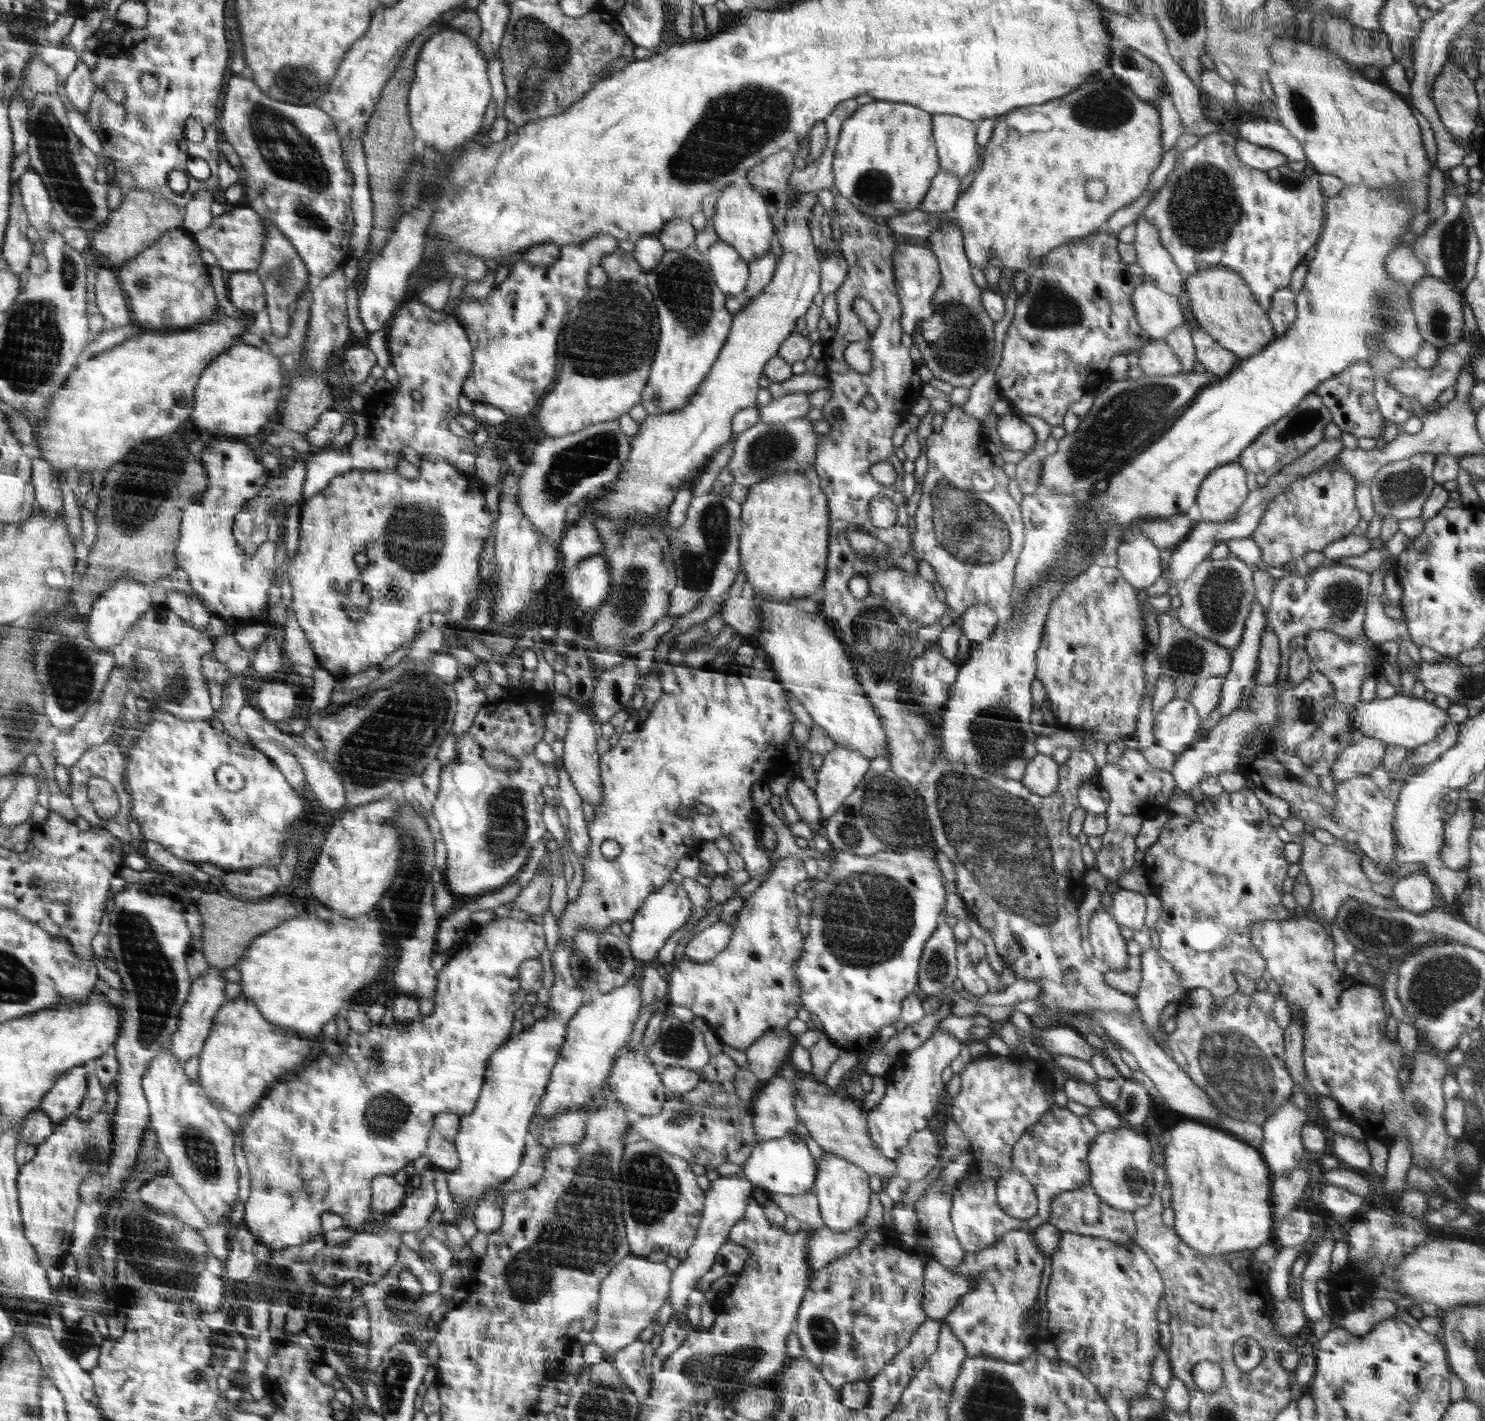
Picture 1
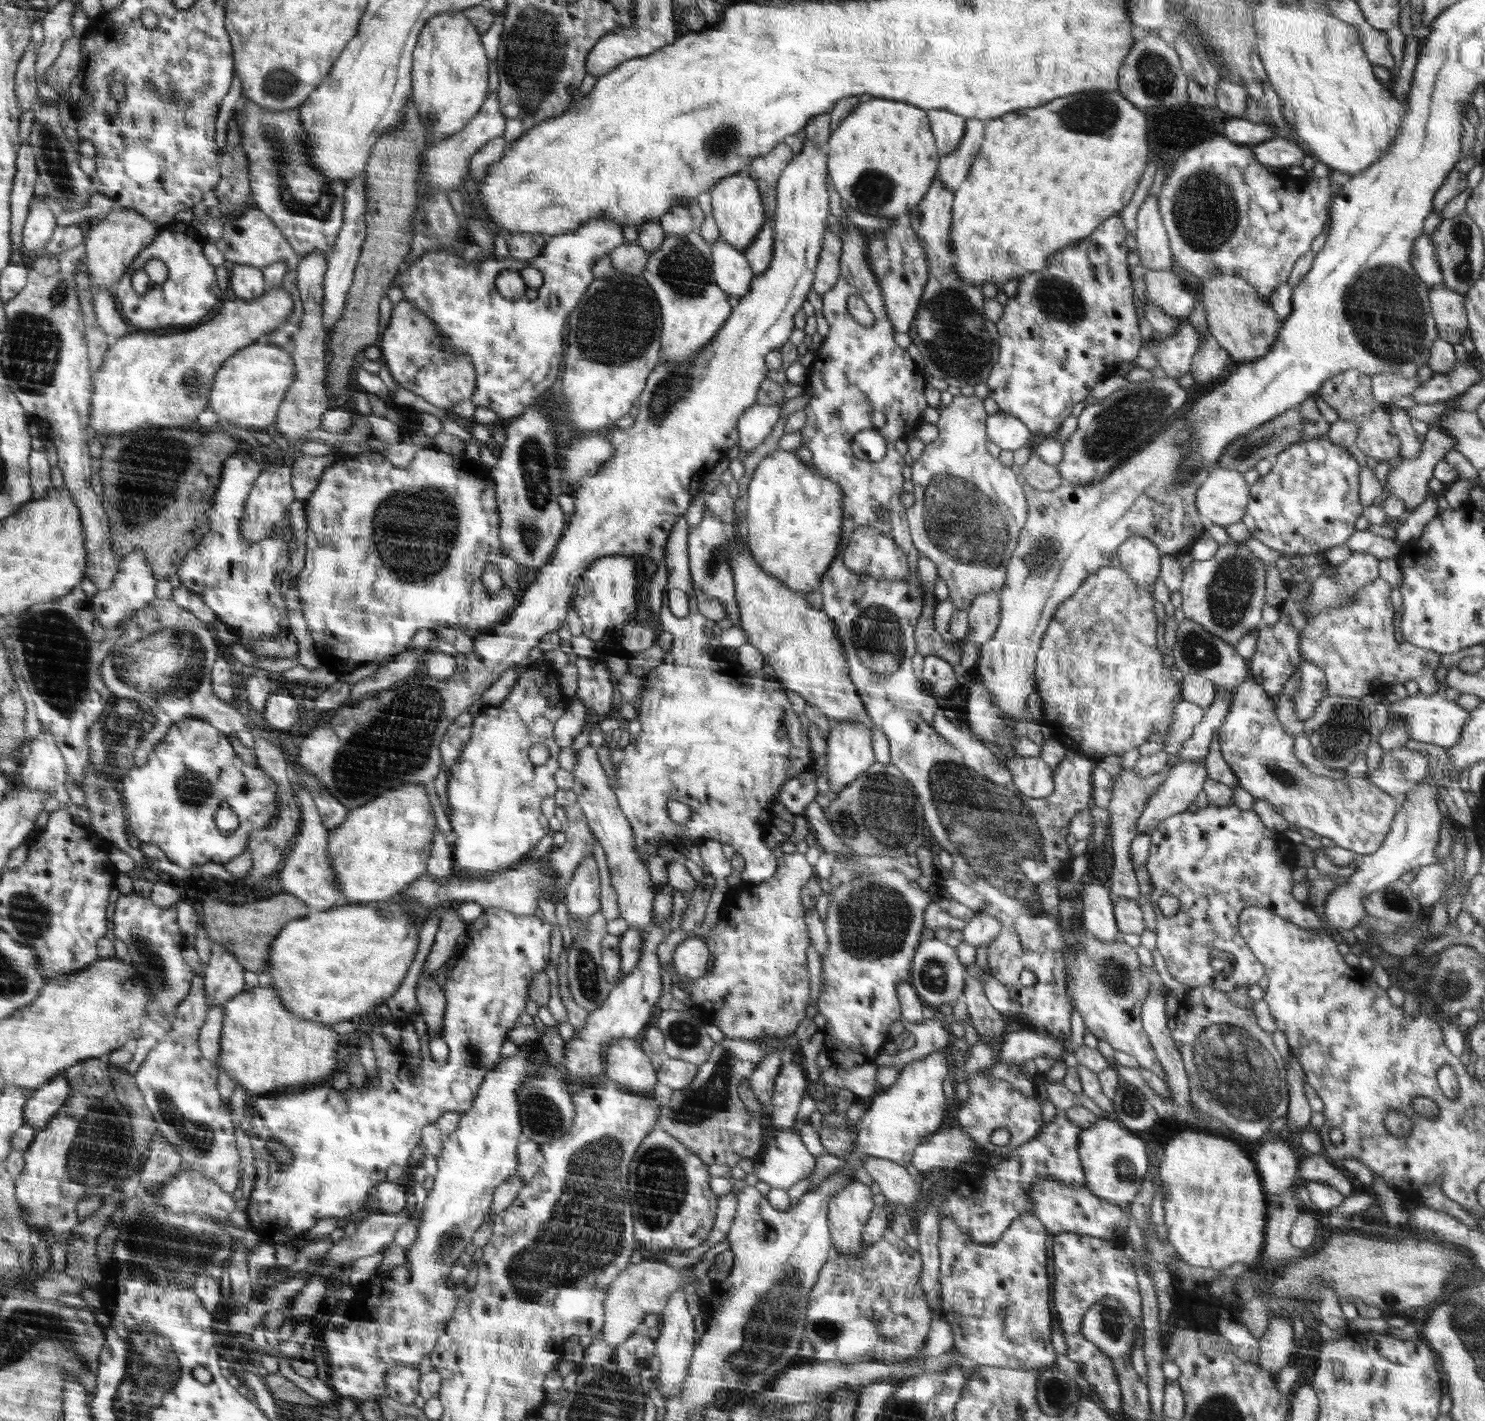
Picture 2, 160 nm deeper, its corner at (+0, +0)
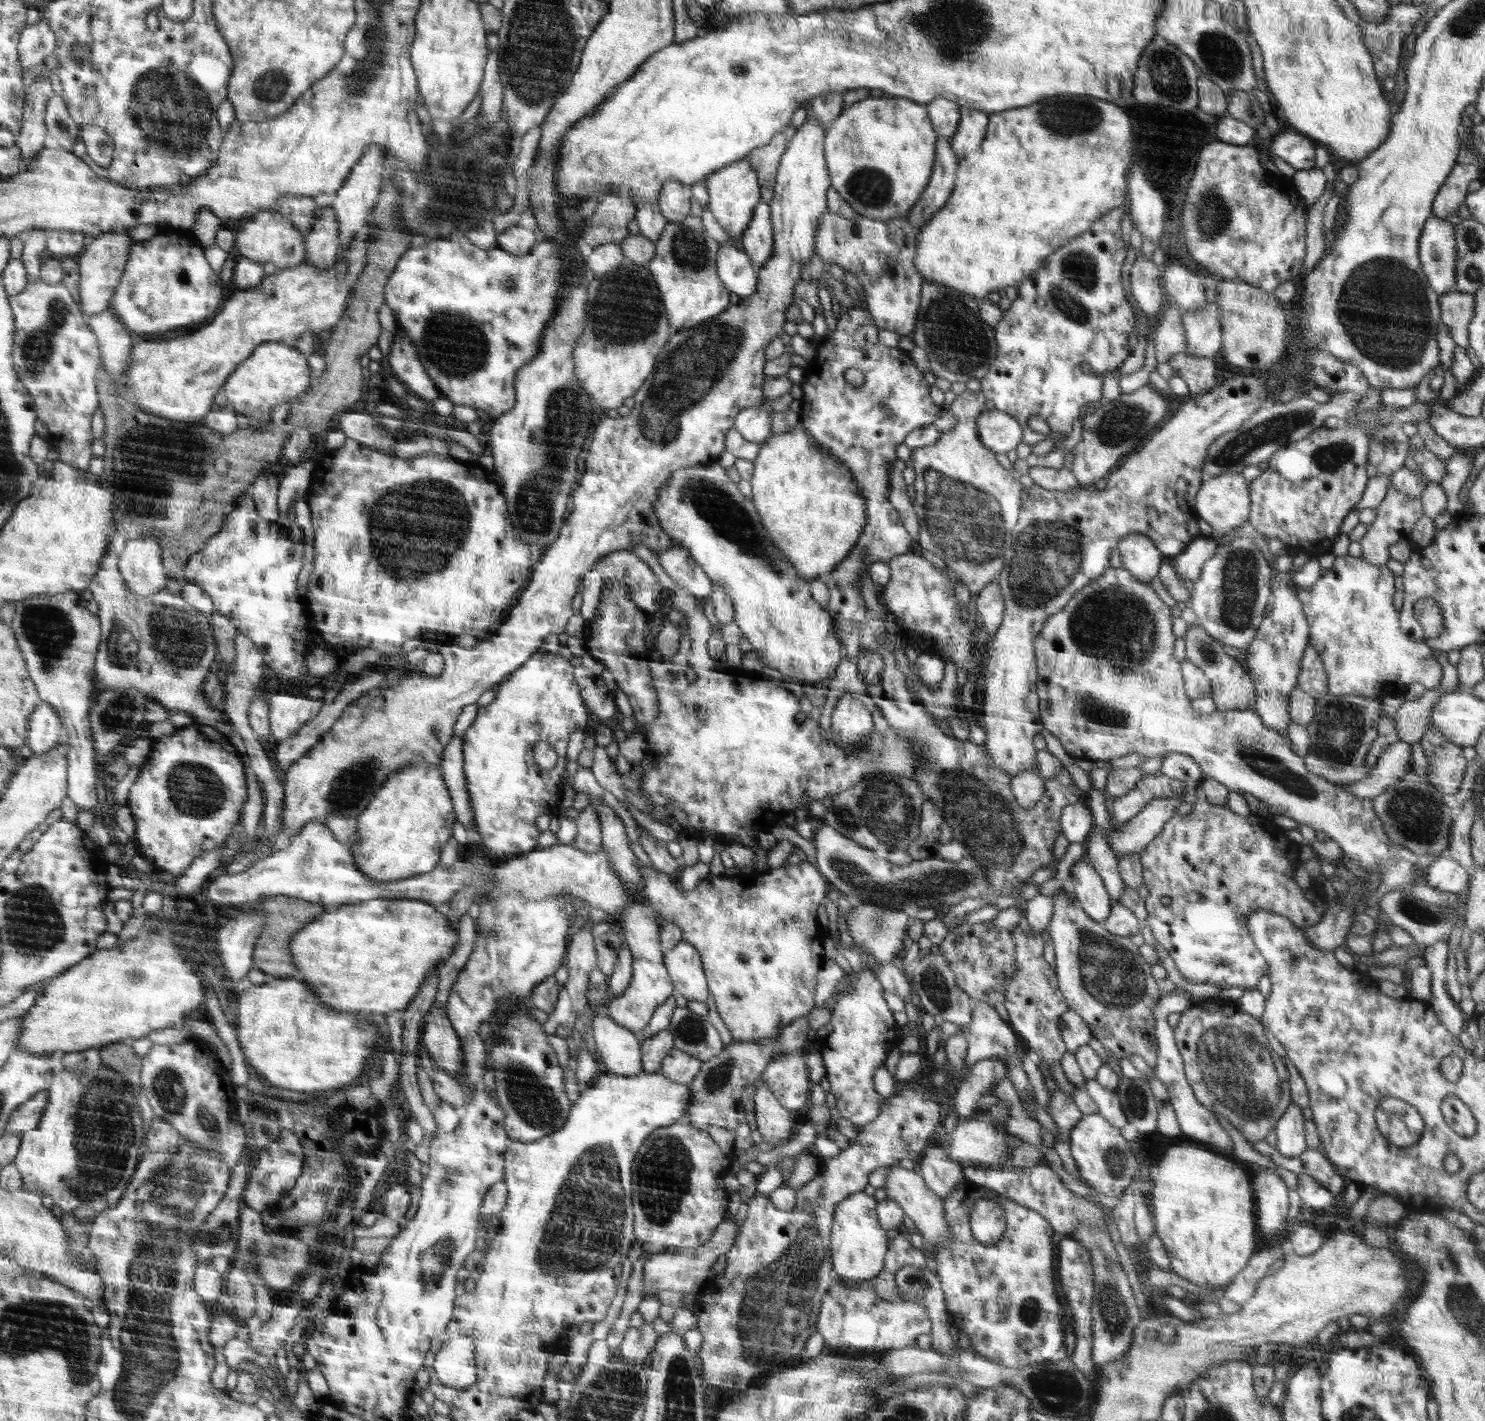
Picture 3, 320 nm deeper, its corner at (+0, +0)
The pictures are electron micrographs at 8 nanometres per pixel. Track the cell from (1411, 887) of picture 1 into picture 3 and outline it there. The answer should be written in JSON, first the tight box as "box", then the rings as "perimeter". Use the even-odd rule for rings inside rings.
{"box":[1426,856,1469,893],"perimeter":[[[1438,856],[1427,868],[1426,884],[1443,892],[1462,893],[1469,885],[1469,869],[1449,856]]]}

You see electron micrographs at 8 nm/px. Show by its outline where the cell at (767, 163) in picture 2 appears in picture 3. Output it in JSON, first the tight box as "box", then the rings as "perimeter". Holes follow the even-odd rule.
{"box":[746,132,788,203],"perimeter":[[[780,132],[766,146],[755,148],[746,156],[746,160],[756,171],[761,188],[761,200],[764,202],[769,203],[772,200],[777,168],[788,143],[785,133]]]}

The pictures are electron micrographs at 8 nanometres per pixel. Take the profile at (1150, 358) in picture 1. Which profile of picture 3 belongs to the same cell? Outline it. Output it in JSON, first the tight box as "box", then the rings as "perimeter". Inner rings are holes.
{"box":[1182,302,1222,357],"perimeter":[[[1215,302],[1206,304],[1205,308],[1200,314],[1184,314],[1182,322],[1184,322],[1184,336],[1186,336],[1186,353],[1192,357],[1215,357],[1219,351],[1222,350],[1222,329],[1220,328],[1220,308]]]}

